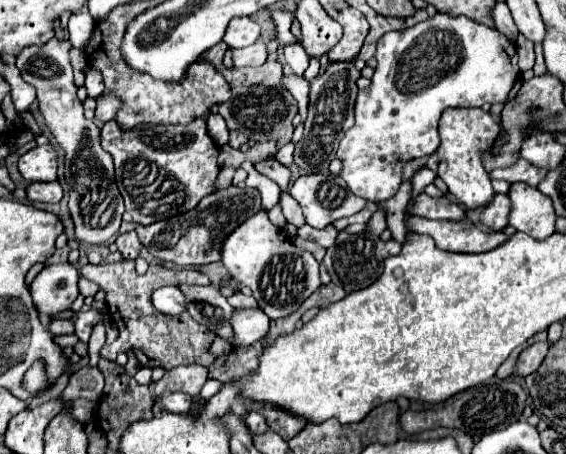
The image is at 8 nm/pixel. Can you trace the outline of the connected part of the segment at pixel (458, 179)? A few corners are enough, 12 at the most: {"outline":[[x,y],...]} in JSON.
{"outline":[[481,108],[439,122],[439,178],[469,210],[493,202],[481,156],[499,124]]}

